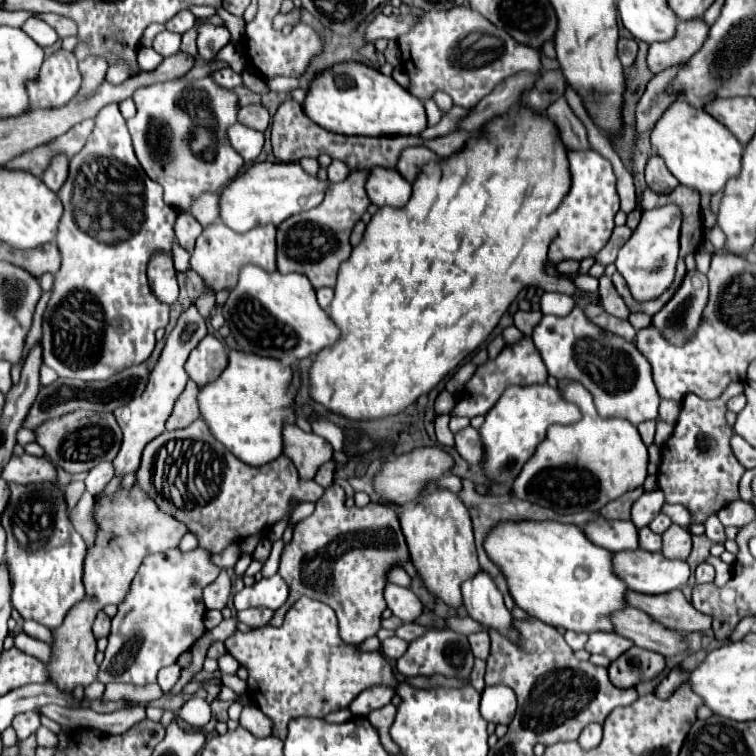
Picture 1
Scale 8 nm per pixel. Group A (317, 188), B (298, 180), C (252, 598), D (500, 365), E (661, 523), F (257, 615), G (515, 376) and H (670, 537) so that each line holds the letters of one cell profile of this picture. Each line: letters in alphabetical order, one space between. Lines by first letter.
A B
C
D G
E
F
H

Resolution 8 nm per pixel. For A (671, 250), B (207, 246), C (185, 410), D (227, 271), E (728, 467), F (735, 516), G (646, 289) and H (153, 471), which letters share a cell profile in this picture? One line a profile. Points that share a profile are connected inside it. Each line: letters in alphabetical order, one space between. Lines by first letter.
A G
B D
C
E
F
H

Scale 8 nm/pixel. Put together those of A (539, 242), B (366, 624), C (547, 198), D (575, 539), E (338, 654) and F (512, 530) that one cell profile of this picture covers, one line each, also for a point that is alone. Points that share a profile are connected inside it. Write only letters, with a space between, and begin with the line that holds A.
A C
B
D F
E

